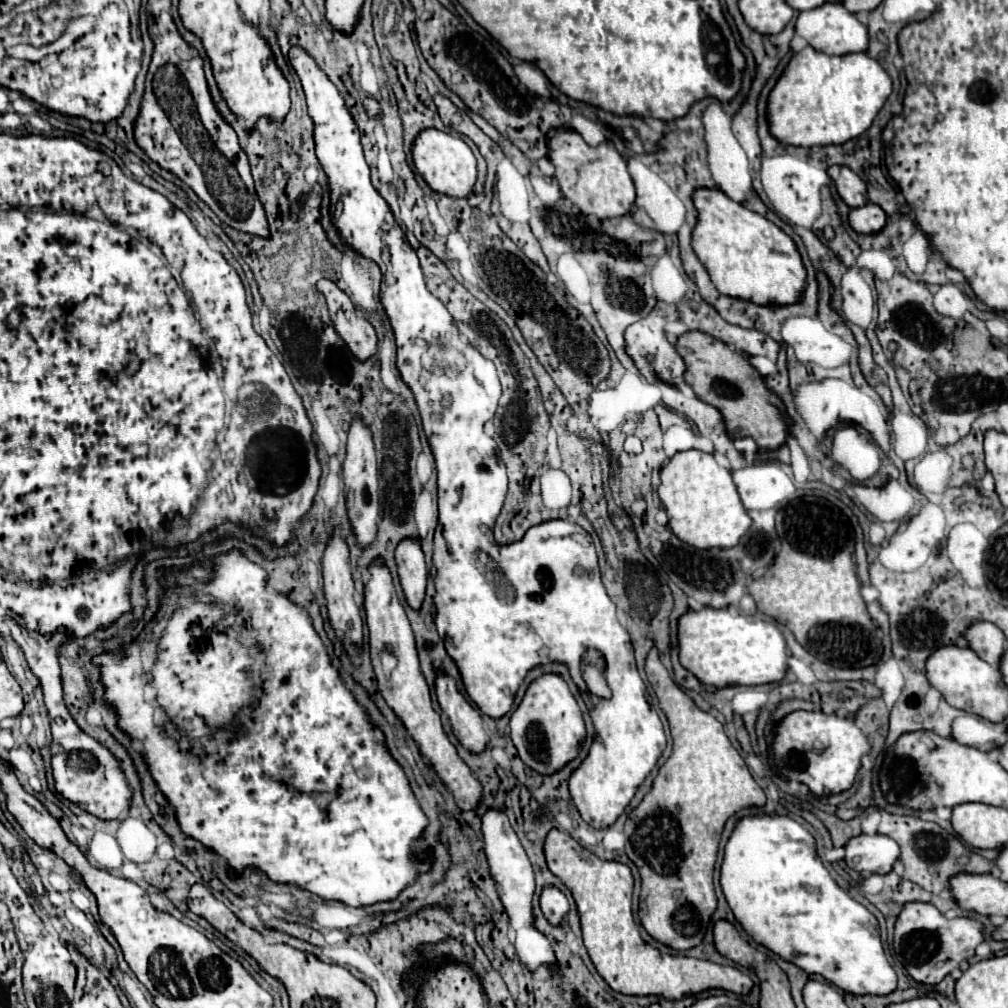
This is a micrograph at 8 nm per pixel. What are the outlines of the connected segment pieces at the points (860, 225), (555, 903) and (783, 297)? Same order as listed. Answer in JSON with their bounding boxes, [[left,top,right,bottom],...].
[[848,203,886,233],[540,887,568,927],[692,187,806,305]]

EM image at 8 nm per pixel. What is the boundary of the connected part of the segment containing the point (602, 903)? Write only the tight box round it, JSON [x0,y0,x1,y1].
[544,829,752,999]

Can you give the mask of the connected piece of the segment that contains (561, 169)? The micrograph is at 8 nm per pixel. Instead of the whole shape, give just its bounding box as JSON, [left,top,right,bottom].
[546,129,634,217]

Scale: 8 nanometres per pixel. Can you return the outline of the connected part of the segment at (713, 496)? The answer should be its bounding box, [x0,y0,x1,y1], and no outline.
[656,449,752,549]

